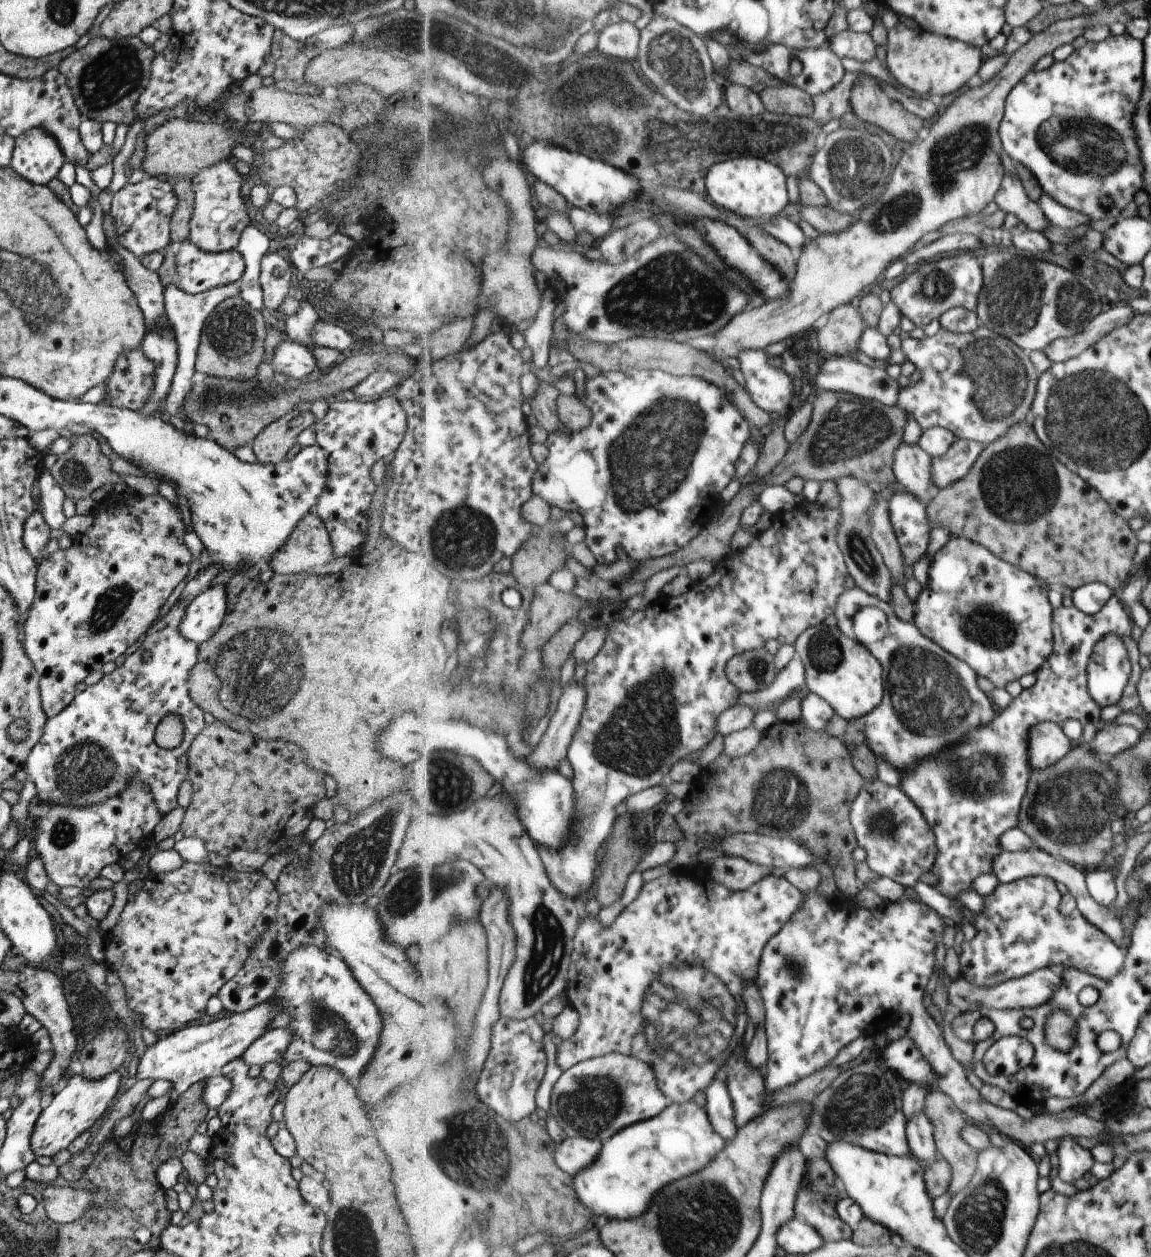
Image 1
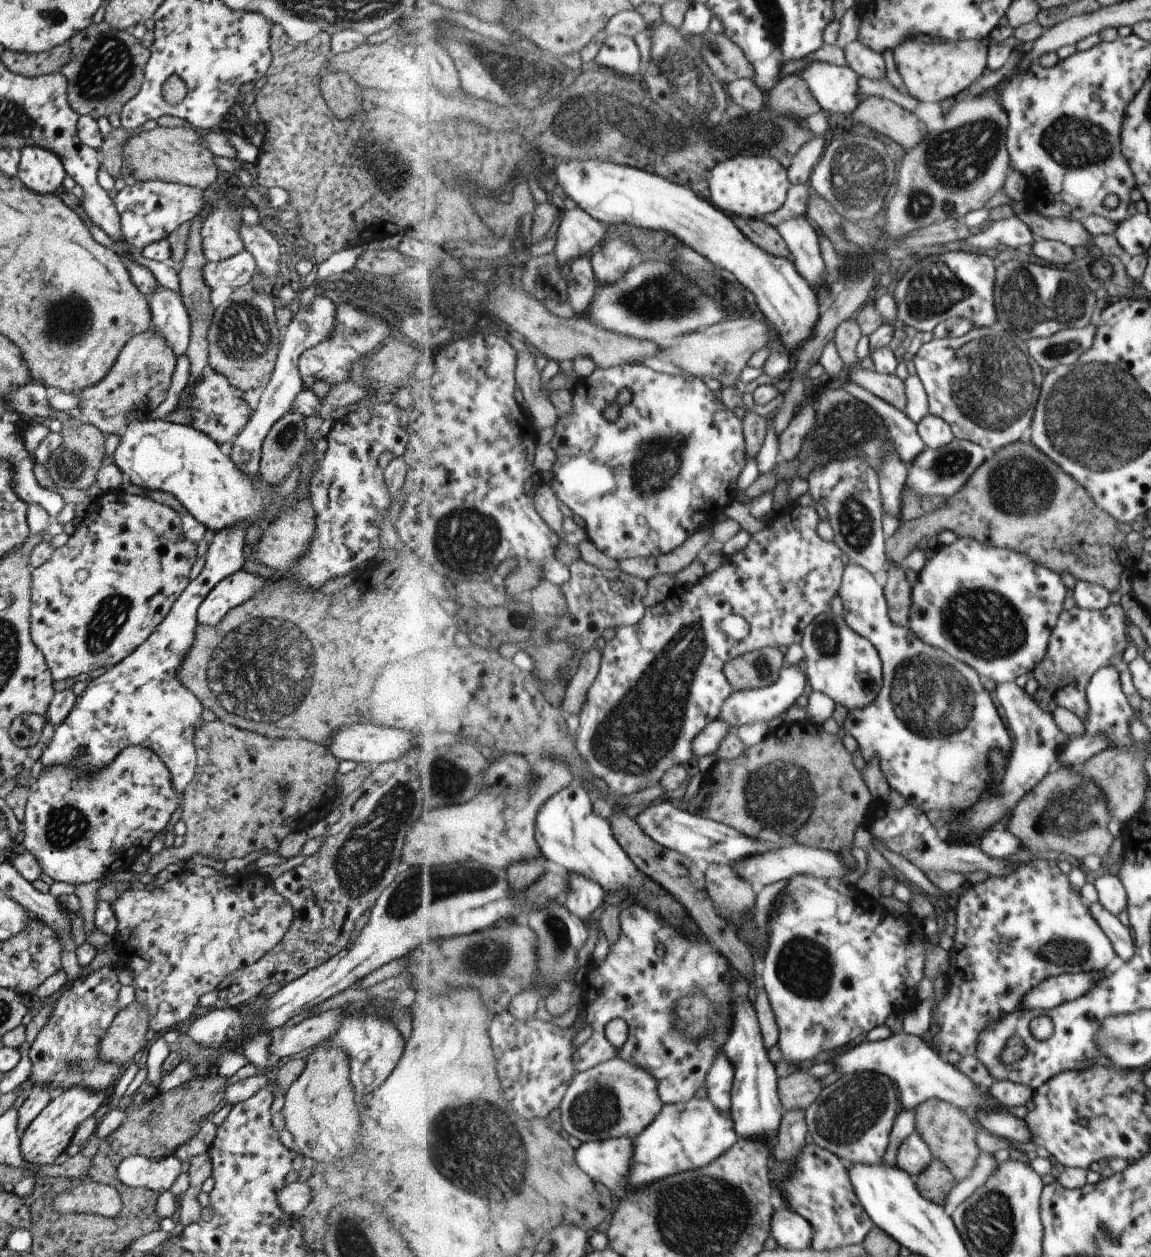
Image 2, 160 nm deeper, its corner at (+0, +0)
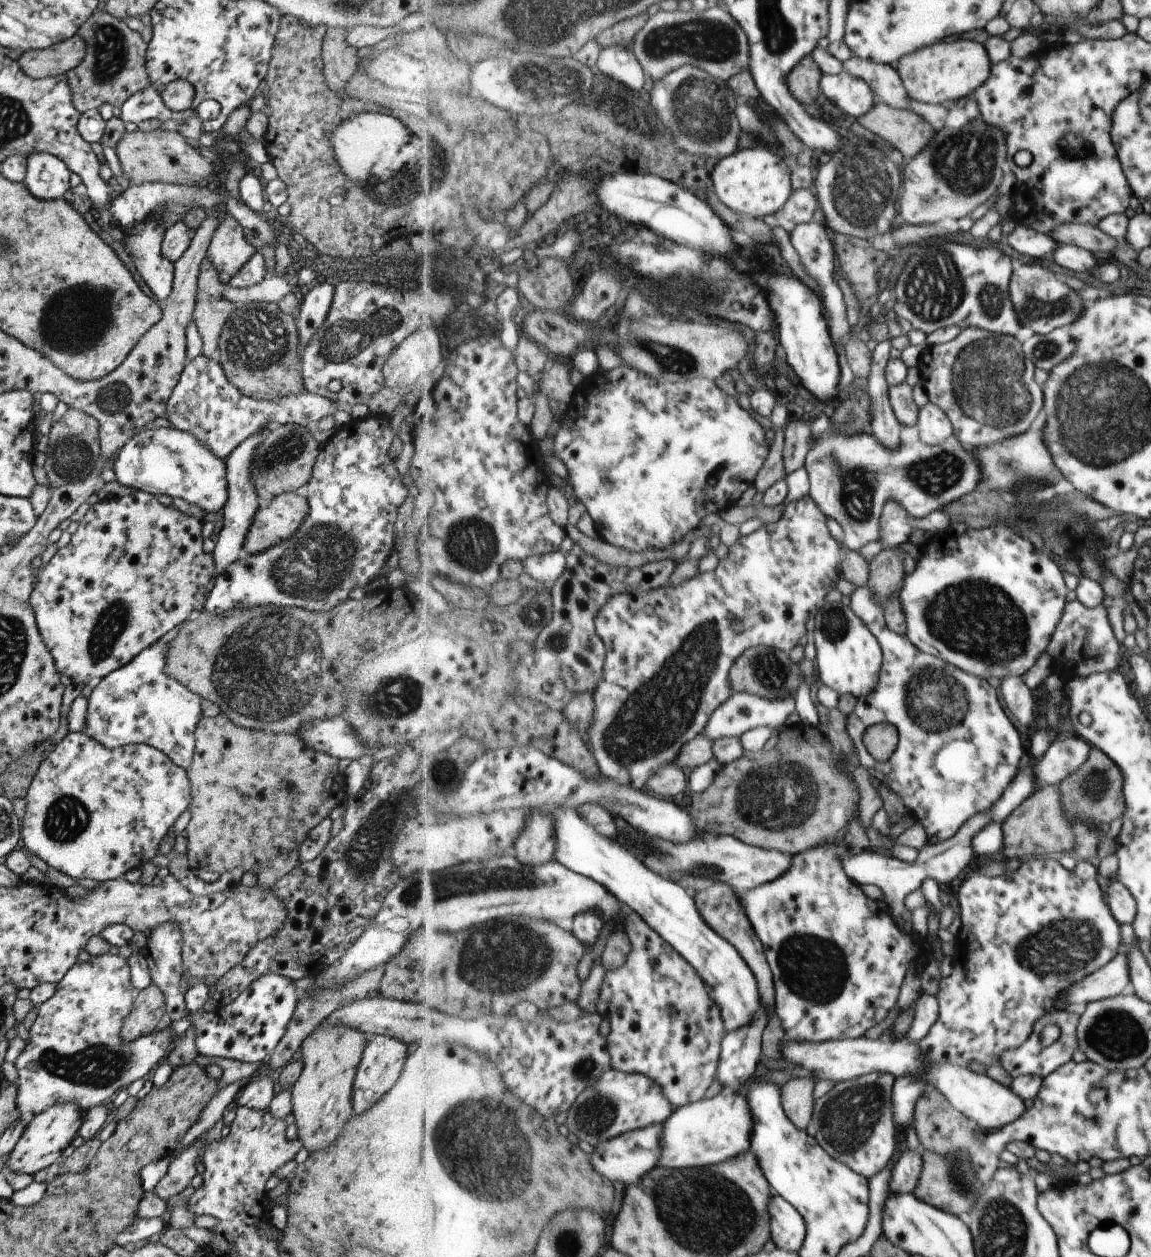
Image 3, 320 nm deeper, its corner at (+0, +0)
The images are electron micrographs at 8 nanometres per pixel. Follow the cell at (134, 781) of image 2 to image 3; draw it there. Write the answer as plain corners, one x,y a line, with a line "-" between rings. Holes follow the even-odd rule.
69,732
63,740
58,743
54,750
41,762
32,782
30,783
27,795
25,796
26,804
24,816
21,821
21,836
24,841
25,848
30,850
32,854
40,857
47,866
52,866
60,872
64,872
74,879
90,878
90,880
98,880
98,882
111,881
122,878
124,875
134,870
140,870
145,862
151,861
153,856
158,854
158,848
163,838
166,838
170,826
176,822
176,819
191,803
191,784
186,770
172,762
161,750
147,744
129,744
116,748
108,748
100,745
99,742
88,736
86,733

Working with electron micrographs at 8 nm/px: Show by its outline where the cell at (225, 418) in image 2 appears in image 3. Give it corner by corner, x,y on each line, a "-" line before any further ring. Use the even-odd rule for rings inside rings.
200,354
185,366
168,399
165,416
170,421
170,427
195,436
215,457
226,462
230,453
248,437
260,435
263,431
267,433
275,425
297,424
306,427
310,422
318,422
336,411
337,406
331,400
308,391
272,401
257,401
242,396
230,384
220,362

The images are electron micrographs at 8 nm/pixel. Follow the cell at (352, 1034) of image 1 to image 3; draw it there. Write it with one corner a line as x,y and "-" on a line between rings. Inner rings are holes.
388,1035
365,1036
365,1044
362,1060
357,1070
353,1084
352,1106
354,1116
365,1113
378,1101
382,1101
391,1088
396,1084
402,1069
404,1068
407,1055
411,1048
401,1040

